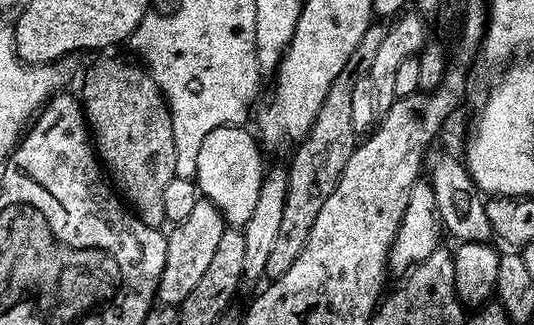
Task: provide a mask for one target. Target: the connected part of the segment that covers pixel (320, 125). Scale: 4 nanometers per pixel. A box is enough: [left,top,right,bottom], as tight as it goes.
[265,22,388,281]

